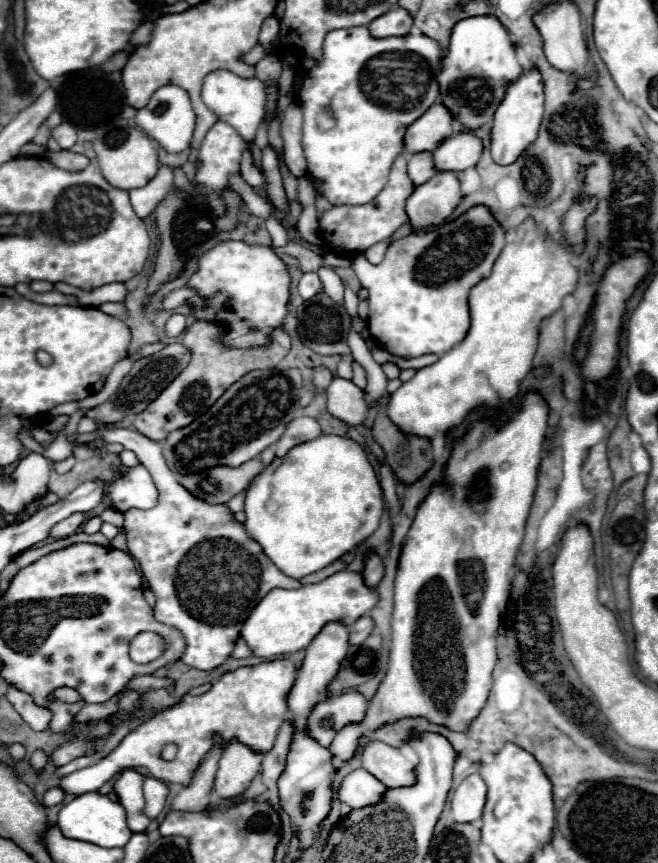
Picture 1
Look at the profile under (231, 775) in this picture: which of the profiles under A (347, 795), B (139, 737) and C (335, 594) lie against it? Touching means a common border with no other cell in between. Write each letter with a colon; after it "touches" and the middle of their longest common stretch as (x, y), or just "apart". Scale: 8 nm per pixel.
A: apart
B: touches (244, 745)
C: apart

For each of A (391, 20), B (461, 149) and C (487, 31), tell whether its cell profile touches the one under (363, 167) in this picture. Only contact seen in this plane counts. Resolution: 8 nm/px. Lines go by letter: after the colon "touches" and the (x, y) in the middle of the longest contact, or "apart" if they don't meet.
A: touches (382, 37)
B: apart
C: touches (437, 81)

